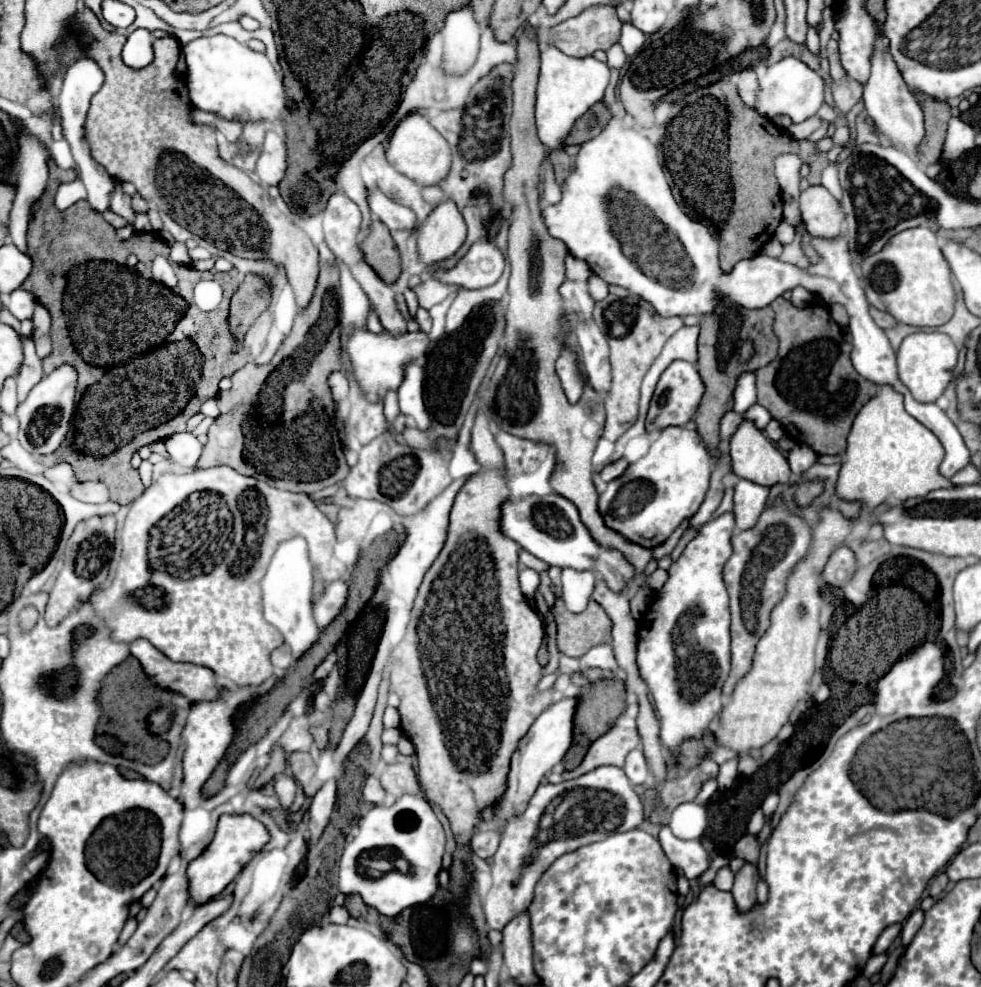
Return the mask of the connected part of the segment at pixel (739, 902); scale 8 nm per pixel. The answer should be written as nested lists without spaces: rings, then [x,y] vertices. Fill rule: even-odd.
[[[745,865],[737,875],[735,875],[735,885],[731,889],[731,895],[735,899],[737,911],[739,913],[747,913],[753,909],[753,905],[757,903],[755,897],[755,885],[757,885],[757,871],[753,865]]]

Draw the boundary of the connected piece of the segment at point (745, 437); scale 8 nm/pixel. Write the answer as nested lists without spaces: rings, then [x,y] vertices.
[[[743,419],[741,425],[737,427],[737,431],[731,435],[729,439],[729,455],[731,455],[731,469],[735,475],[755,481],[759,485],[775,485],[775,483],[787,483],[791,479],[791,471],[789,471],[789,463],[787,459],[775,449],[775,445],[771,441],[767,441],[767,437],[753,425],[753,421]]]

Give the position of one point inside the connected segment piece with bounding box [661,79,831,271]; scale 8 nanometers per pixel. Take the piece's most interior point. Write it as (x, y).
(696, 148)

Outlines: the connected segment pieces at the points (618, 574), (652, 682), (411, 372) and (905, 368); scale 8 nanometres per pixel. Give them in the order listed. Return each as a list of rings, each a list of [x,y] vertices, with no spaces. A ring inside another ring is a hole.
[[[555,493],[545,497],[529,495],[521,501],[511,501],[511,499],[503,501],[499,529],[505,537],[513,539],[525,551],[539,557],[547,565],[573,567],[579,571],[591,569],[595,575],[603,577],[613,591],[621,591],[627,583],[635,581],[635,569],[631,569],[625,557],[619,557],[615,549],[599,549],[599,545],[591,541],[591,535],[581,523],[579,511],[575,509],[575,505]]]
[[[723,513],[717,519],[705,523],[697,535],[687,543],[681,557],[669,567],[669,579],[657,593],[647,615],[639,621],[639,643],[637,643],[637,667],[641,679],[647,683],[655,709],[661,715],[661,743],[673,757],[679,757],[681,745],[689,739],[701,739],[717,717],[721,703],[719,687],[727,679],[731,669],[729,659],[729,595],[723,585],[723,565],[731,557],[731,533],[735,529],[733,513]]]
[[[417,361],[405,365],[405,379],[399,387],[399,407],[421,431],[431,429],[431,415],[423,401],[423,367]]]
[[[917,331],[905,337],[897,351],[899,379],[909,387],[911,395],[917,401],[931,403],[945,391],[945,387],[953,379],[957,359],[959,359],[959,349],[953,345],[949,335],[939,333],[939,331]]]

